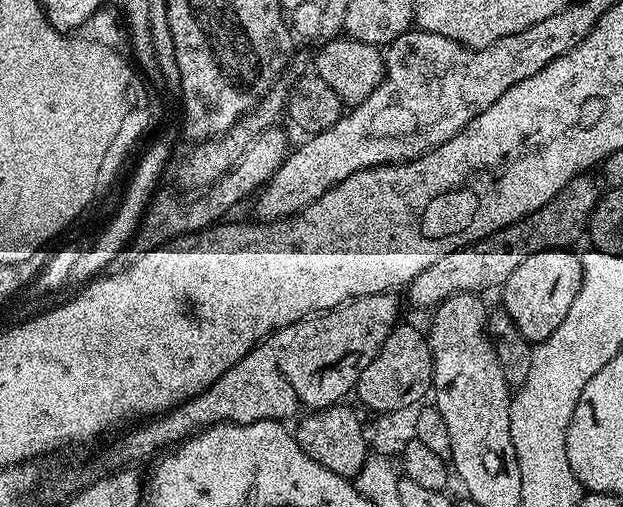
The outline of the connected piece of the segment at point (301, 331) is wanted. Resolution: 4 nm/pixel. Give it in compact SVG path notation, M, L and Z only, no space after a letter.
M392 292L362 296L353 302L345 302L336 310L325 310L322 314L313 314L310 318L303 318L300 322L275 330L270 337L259 342L250 353L242 356L242 360L238 360L234 368L218 376L218 380L214 380L214 384L210 384L207 390L203 390L193 398L185 398L179 406L165 410L163 414L137 425L140 426L137 430L132 430L125 438L118 439L113 444L112 450L106 451L97 460L99 473L111 474L136 464L132 462L144 462L152 457L155 459L161 452L179 446L193 434L207 430L210 426L220 426L224 422L235 422L237 426L245 426L255 422L275 422L289 420L288 418L292 417L295 419L303 410L308 412L325 410L328 406L343 403L347 399L344 397L355 391L358 376L362 376L366 364L370 364L370 360L378 356L386 336L392 327L397 325L399 318L396 317L400 314L400 302L396 297L397 295Z

